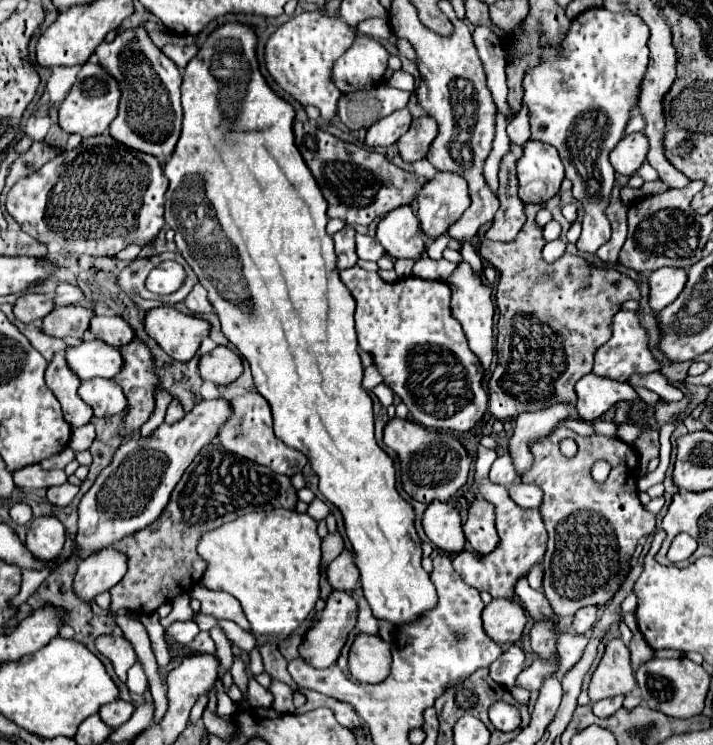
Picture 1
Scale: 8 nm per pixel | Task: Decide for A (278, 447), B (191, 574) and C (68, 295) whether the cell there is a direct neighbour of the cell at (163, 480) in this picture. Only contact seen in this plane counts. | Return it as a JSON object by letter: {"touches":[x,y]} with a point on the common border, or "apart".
{"A":{"touches":[226,420]},"B":{"touches":[167,501]},"C":"apart"}

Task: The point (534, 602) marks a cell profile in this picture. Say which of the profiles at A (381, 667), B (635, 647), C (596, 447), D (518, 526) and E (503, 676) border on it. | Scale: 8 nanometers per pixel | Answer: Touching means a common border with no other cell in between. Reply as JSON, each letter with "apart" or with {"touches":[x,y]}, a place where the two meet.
{"A":"apart","B":"apart","C":{"touches":[549,604]},"D":{"touches":[515,583]},"E":"apart"}

